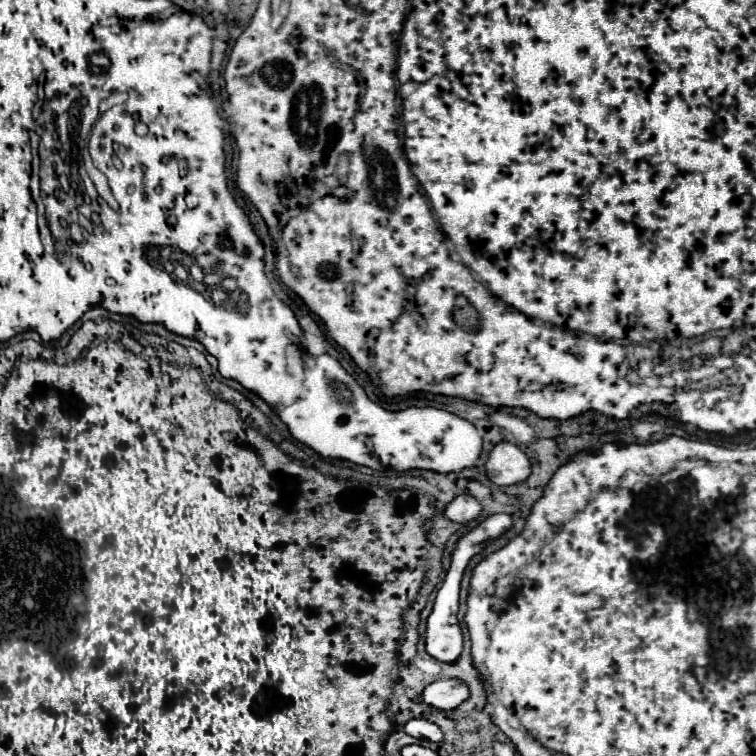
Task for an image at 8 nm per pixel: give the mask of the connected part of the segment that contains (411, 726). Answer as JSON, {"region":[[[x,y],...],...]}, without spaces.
{"region":[[[408,720],[404,724],[404,732],[416,740],[428,740],[428,742],[440,742],[442,730],[428,720]]]}

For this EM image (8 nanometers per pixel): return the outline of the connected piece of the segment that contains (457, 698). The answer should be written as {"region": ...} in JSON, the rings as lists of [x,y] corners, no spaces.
{"region":[[[444,678],[428,684],[422,692],[422,702],[438,710],[454,710],[468,698],[468,686],[454,678]]]}

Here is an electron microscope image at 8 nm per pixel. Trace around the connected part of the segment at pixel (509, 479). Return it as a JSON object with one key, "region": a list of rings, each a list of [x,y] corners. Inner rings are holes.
{"region":[[[500,442],[492,448],[486,460],[486,472],[498,486],[518,484],[530,474],[528,456],[512,442]]]}

